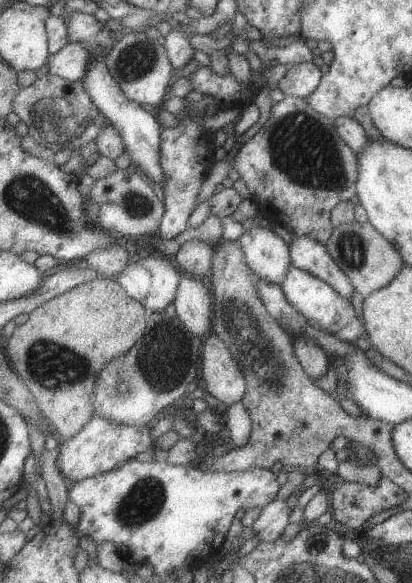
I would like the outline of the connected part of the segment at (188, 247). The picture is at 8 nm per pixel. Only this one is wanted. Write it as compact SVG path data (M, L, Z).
M198 239L188 241L181 246L176 260L185 272L204 280L214 274L215 248L216 246Z

